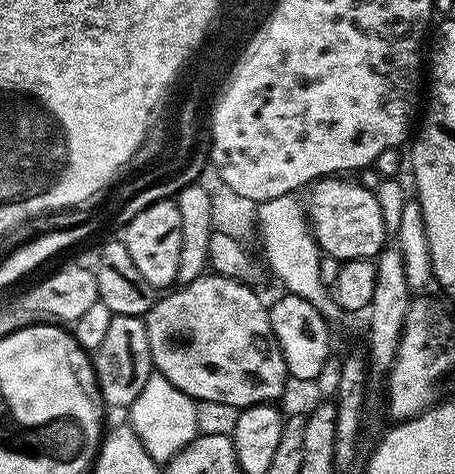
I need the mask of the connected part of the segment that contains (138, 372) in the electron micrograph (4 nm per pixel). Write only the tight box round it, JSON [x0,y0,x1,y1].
[92,314,154,406]

